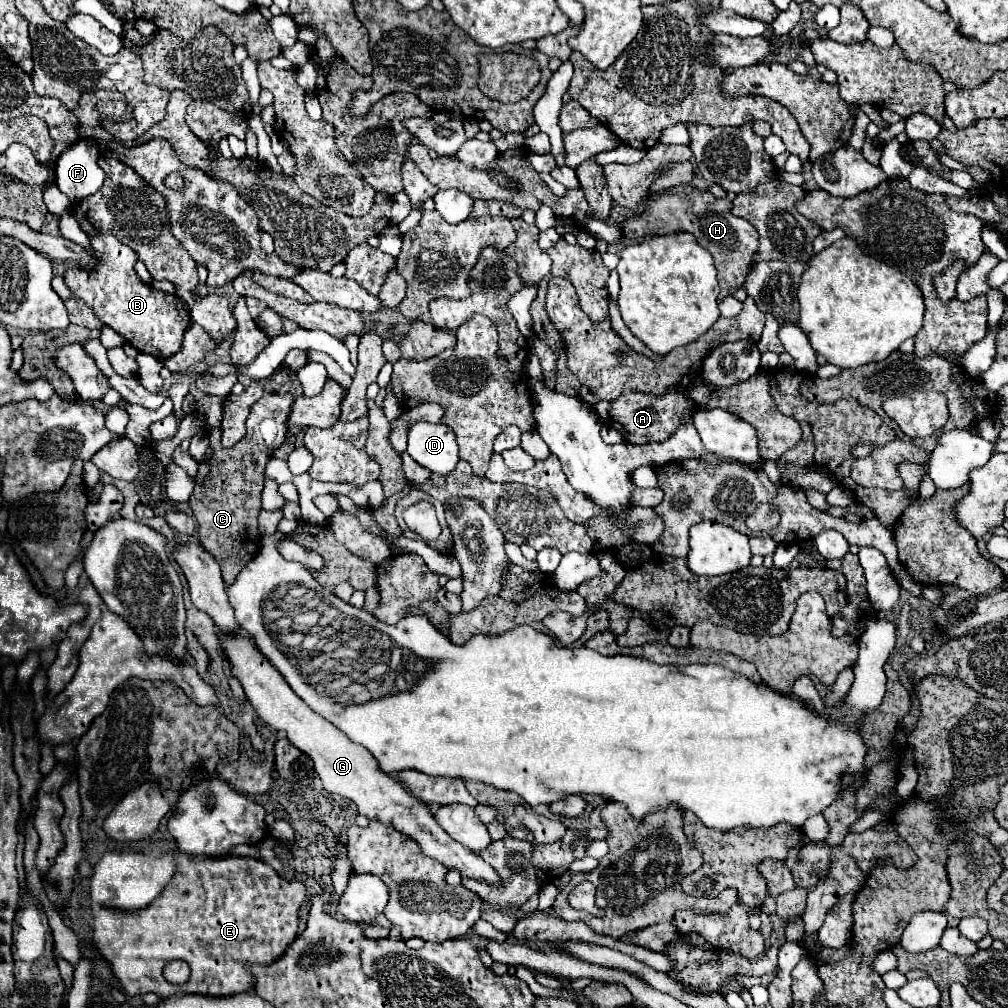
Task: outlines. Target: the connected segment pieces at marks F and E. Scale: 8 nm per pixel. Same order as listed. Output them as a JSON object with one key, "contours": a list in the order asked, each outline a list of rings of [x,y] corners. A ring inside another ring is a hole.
{"contours":[[[[92,139],[72,143],[56,161],[56,187],[70,201],[80,201],[102,187],[104,171],[98,165],[100,149]]],[[[184,853],[176,857],[178,867],[170,885],[162,895],[142,911],[116,911],[100,907],[92,921],[92,949],[110,965],[114,977],[122,983],[128,995],[142,995],[154,991],[158,997],[174,993],[200,995],[232,995],[250,991],[254,979],[246,963],[272,963],[298,935],[298,909],[306,899],[302,881],[282,879],[274,867],[252,857],[218,857],[190,859]],[[170,959],[182,959],[190,965],[190,979],[182,985],[170,985],[162,977],[162,967]]]]}

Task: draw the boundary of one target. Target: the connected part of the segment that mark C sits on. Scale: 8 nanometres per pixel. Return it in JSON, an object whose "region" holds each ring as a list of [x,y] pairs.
{"region":[[[274,393],[274,395],[266,395],[260,401],[254,403],[254,407],[250,409],[248,415],[248,423],[246,423],[246,435],[242,441],[238,441],[234,447],[224,449],[218,447],[218,429],[210,433],[210,445],[214,447],[214,455],[210,457],[208,463],[198,467],[198,477],[196,477],[196,485],[194,485],[194,493],[190,497],[190,509],[198,521],[198,541],[214,553],[216,561],[220,563],[222,569],[222,577],[226,585],[232,585],[236,575],[240,573],[240,569],[256,557],[258,549],[260,549],[260,529],[258,529],[258,511],[260,511],[260,493],[264,487],[264,469],[266,463],[272,455],[272,451],[280,449],[286,441],[288,435],[288,425],[286,419],[290,415],[290,407],[292,407],[292,395],[290,393]]]}

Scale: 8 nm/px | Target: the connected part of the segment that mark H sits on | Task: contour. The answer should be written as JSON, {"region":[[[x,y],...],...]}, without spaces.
{"region":[[[684,183],[674,189],[650,193],[644,213],[634,215],[624,223],[622,235],[626,239],[640,241],[650,235],[666,235],[666,233],[678,233],[678,231],[692,233],[696,241],[714,257],[714,263],[718,269],[718,283],[722,289],[718,295],[718,301],[722,301],[724,297],[734,295],[738,287],[742,287],[752,267],[752,255],[758,249],[756,229],[746,219],[734,217],[730,209],[732,209],[730,199],[716,199],[710,191],[700,191],[692,183]]]}

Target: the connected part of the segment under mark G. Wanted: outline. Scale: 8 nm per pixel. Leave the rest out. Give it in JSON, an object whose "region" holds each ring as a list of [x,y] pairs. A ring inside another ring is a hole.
{"region":[[[220,635],[220,647],[224,653],[224,659],[232,667],[232,675],[242,683],[246,699],[252,703],[258,717],[270,725],[276,731],[284,731],[286,737],[308,757],[314,761],[314,769],[320,775],[324,789],[328,793],[338,793],[346,799],[352,799],[362,815],[368,815],[368,819],[380,819],[384,823],[394,823],[394,827],[418,841],[420,849],[444,863],[448,869],[458,867],[460,875],[470,879],[482,879],[488,883],[498,883],[496,871],[482,861],[478,855],[474,855],[470,849],[456,843],[448,833],[440,829],[440,825],[434,821],[430,807],[422,805],[416,797],[412,797],[398,781],[382,773],[364,747],[352,743],[338,727],[334,727],[330,721],[314,713],[284,681],[284,677],[272,667],[272,663],[256,649],[256,645],[250,641],[248,635],[234,635],[230,639],[228,635]]]}

